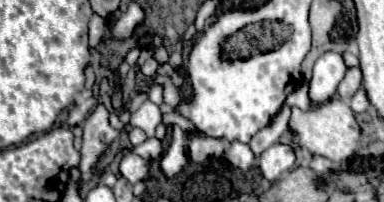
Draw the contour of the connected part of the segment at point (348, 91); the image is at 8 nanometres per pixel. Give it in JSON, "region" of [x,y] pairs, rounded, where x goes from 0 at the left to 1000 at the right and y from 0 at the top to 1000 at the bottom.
{"region":[[[924,332],[924,342],[909,342],[893,381],[893,401],[883,411],[878,431],[878,470],[893,490],[893,500],[909,500],[940,431],[940,342]]]}

